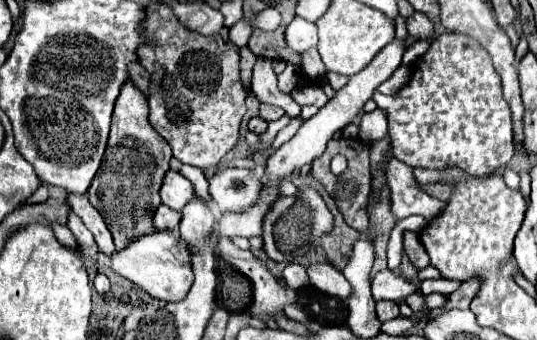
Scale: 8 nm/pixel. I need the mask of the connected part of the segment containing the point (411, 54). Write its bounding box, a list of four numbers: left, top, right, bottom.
[403,41,431,65]

